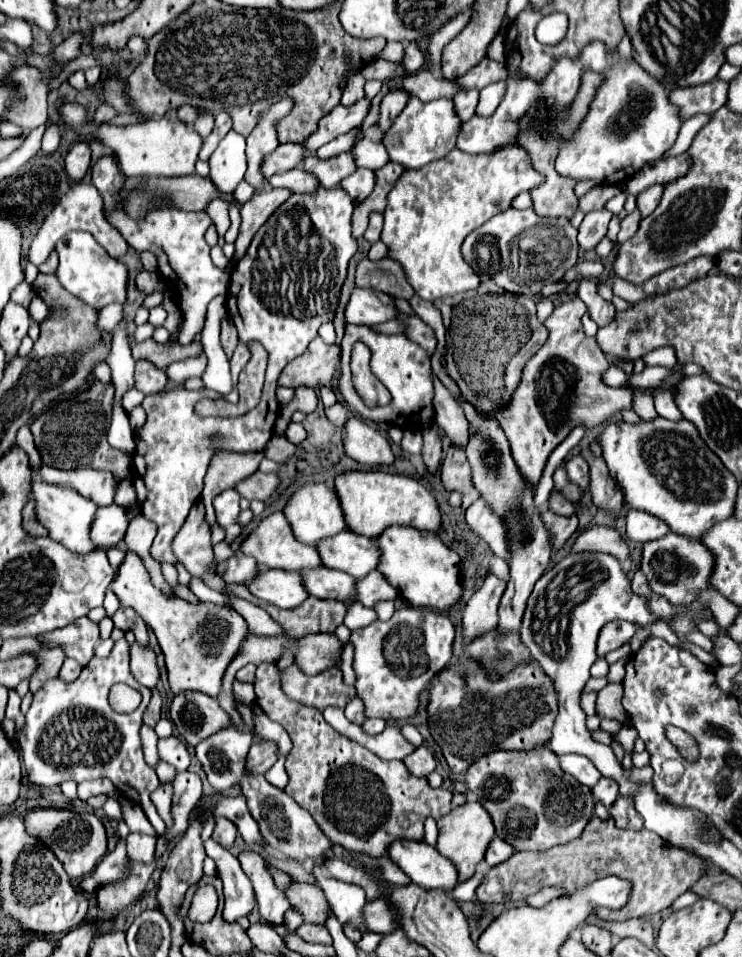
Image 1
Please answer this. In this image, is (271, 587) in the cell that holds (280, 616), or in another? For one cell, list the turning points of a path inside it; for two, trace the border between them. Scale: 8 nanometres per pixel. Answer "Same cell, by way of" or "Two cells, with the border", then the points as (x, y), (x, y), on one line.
Two cells, with the border (245, 584), (252, 595), (280, 609), (296, 608), (309, 596)

